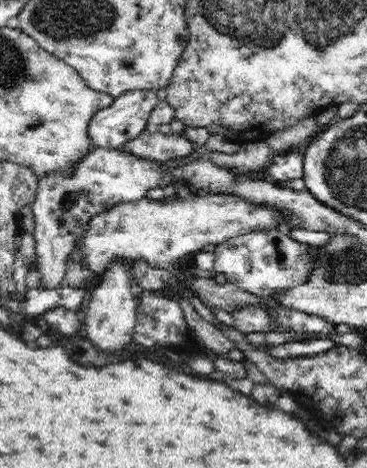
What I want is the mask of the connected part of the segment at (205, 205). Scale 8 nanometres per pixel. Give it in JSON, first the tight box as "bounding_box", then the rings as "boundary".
{"bounding_box":[74,195,283,272],"boundary":[[[199,195],[199,196],[186,196],[184,198],[176,198],[173,196],[168,196],[165,200],[154,201],[154,200],[144,200],[138,202],[137,204],[122,204],[117,205],[115,208],[112,208],[112,211],[106,212],[104,215],[97,217],[90,228],[89,234],[80,242],[80,246],[77,248],[77,252],[74,257],[79,257],[81,260],[81,264],[85,266],[85,268],[89,268],[91,272],[104,272],[109,265],[117,258],[128,257],[136,260],[144,260],[147,262],[146,266],[148,268],[169,268],[172,269],[174,266],[180,264],[180,262],[184,261],[186,258],[189,258],[190,255],[201,251],[201,249],[206,246],[206,244],[214,244],[219,245],[221,241],[228,240],[228,238],[233,238],[234,236],[240,236],[241,233],[250,232],[254,227],[268,227],[268,225],[274,225],[278,223],[278,225],[283,226],[282,220],[280,217],[276,216],[276,212],[270,209],[264,209],[261,207],[252,207],[252,205],[236,199],[236,197],[228,197],[223,195]]]}

